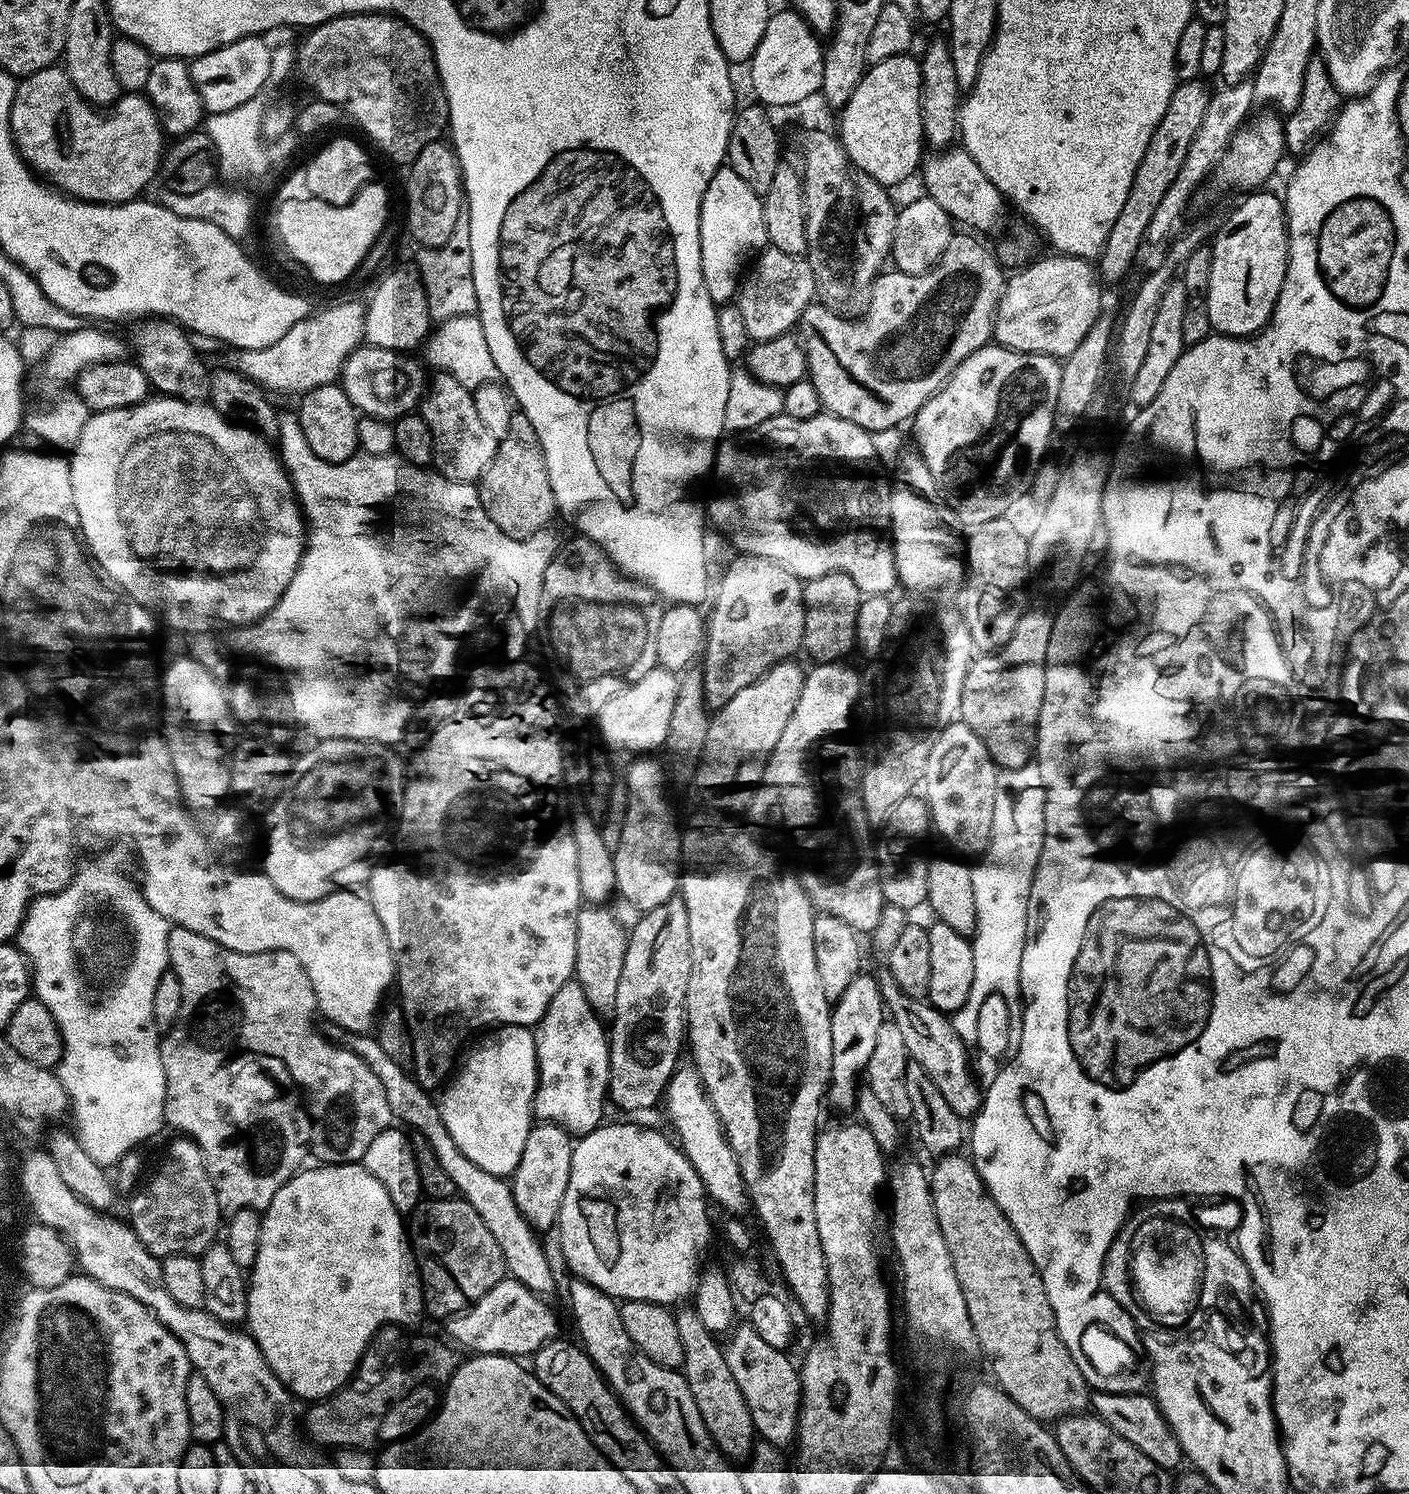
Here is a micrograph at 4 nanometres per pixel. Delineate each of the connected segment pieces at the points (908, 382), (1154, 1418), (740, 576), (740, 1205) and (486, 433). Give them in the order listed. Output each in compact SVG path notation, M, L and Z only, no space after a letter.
M954 234L950 238L950 246L946 246L942 258L934 267L930 270L926 270L922 274L906 274L897 270L885 270L881 272L871 286L870 303L867 313L863 318L840 316L834 310L827 308L823 302L813 302L809 304L806 311L800 315L798 339L800 343L803 344L804 356L808 359L807 379L811 380L814 390L818 390L820 407L823 411L830 412L838 418L846 418L846 422L854 422L871 433L886 430L887 428L900 428L901 425L903 425L903 420L905 420L905 422L911 421L913 417L915 417L918 409L952 377L952 372L958 365L966 358L970 358L970 354L974 354L974 350L984 348L990 343L993 339L996 326L996 307L1004 293L1006 272L1000 269L1002 264L998 259L997 253L993 251L993 249L991 252L991 250L980 241L983 239L977 238L972 234L964 235L968 236Z
M1132 1390L1093 1391L1090 1396L1091 1411L1102 1422L1106 1422L1106 1426L1110 1426L1114 1434L1138 1446L1138 1450L1142 1450L1142 1454L1146 1454L1146 1458L1153 1460L1158 1467L1173 1470L1172 1468L1179 1466L1180 1460L1182 1464L1180 1443L1174 1438L1170 1426L1164 1421L1164 1415L1160 1413L1160 1408L1151 1395L1135 1396L1136 1394Z
M747 554L733 557L720 585L715 585L712 613L706 616L702 667L706 702L712 710L726 706L738 690L765 676L781 660L795 657L796 648L798 652L804 642L802 581L770 558Z
M677 1071L672 1081L668 1083L666 1104L667 1100L668 1116L672 1119L672 1124L676 1127L677 1134L680 1135L680 1140L678 1139L679 1147L682 1149L684 1157L694 1166L698 1178L704 1184L707 1199L713 1205L715 1205L714 1203L721 1204L728 1211L728 1214L744 1214L740 1212L749 1211L748 1190L744 1187L742 1170L738 1170L738 1158L734 1158L734 1150L730 1150L730 1142L724 1136L724 1128L720 1125L718 1114L714 1110L714 1106L708 1101L708 1094L704 1090L704 1084L695 1071Z
M447 371L438 373L433 380L431 377L424 399L418 405L418 414L426 426L430 426L430 434L434 434L432 464L435 471L448 480L470 484L479 481L486 466L490 466L498 441L480 420L478 410L474 407L472 389L462 386L455 371Z

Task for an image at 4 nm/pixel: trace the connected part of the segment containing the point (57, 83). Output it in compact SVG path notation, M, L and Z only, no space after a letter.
M63 67L43 68L23 77L17 83L14 102L10 110L12 139L16 142L25 164L39 174L53 188L73 196L76 200L89 200L92 204L126 204L141 195L152 179L157 179L166 151L166 133L160 127L154 106L143 94L124 94L107 110L89 104L70 82Z

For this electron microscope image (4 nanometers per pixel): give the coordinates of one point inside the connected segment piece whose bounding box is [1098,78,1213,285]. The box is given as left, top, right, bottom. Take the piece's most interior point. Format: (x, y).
(1168, 146)

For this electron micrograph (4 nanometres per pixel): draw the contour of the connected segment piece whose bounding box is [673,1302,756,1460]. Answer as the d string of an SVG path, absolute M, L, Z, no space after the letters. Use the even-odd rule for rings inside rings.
M684 1302L677 1305L673 1316L683 1346L682 1371L691 1393L694 1394L695 1402L698 1403L702 1420L706 1422L708 1433L729 1459L739 1460L738 1458L748 1455L749 1452L751 1455L756 1440L753 1418L742 1396L742 1390L739 1389L738 1382L726 1363L724 1348L717 1342L719 1339L703 1325L693 1303Z

